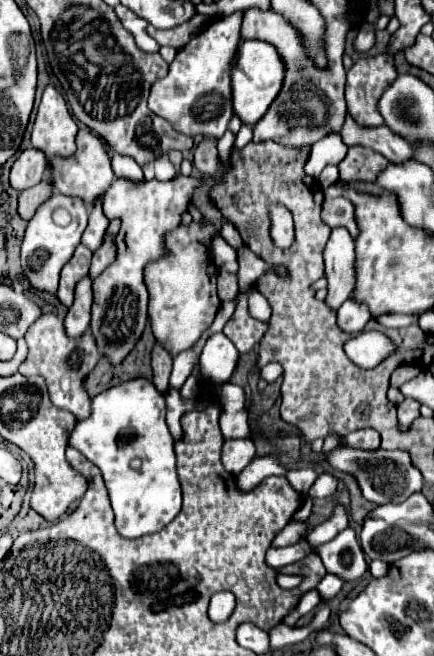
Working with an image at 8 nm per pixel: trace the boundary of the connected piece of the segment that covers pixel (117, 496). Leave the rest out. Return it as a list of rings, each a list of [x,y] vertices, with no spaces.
[[[136,377],[96,395],[92,399],[92,415],[76,423],[70,435],[70,445],[80,449],[102,471],[116,515],[116,529],[122,533],[122,537],[136,539],[160,531],[180,513],[182,493],[176,475],[174,439],[166,425],[166,403],[164,395],[158,393],[148,379]]]

